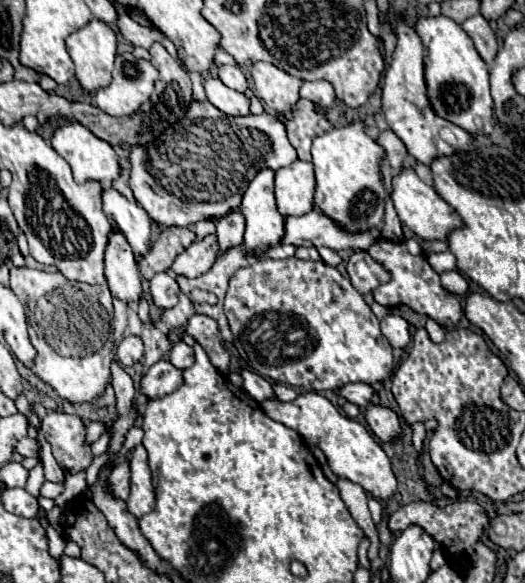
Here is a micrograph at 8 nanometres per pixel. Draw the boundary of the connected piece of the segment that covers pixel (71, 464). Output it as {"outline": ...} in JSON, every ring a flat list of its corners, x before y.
{"outline":[[50,411,40,421,40,429,52,445,54,459,64,471,78,473,90,467,94,457,90,445,86,445,86,425,78,415]]}

